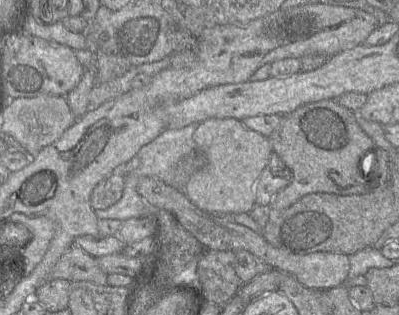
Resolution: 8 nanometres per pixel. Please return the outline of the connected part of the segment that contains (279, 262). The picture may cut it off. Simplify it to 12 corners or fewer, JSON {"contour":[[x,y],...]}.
{"contour":[[268,245],[264,264],[305,287],[346,283],[349,256],[298,255]]}

